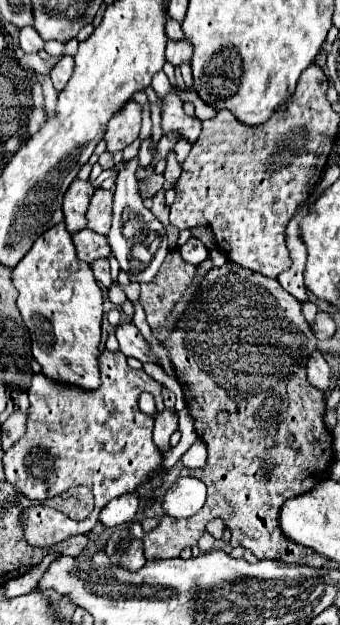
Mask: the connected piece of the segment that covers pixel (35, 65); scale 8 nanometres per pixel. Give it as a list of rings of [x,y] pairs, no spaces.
[[[20,49],[16,52],[16,58],[20,66],[24,69],[43,75],[49,75],[51,65],[55,65],[59,61],[59,57],[55,57],[53,61],[45,61],[39,58],[37,54],[25,54]]]

